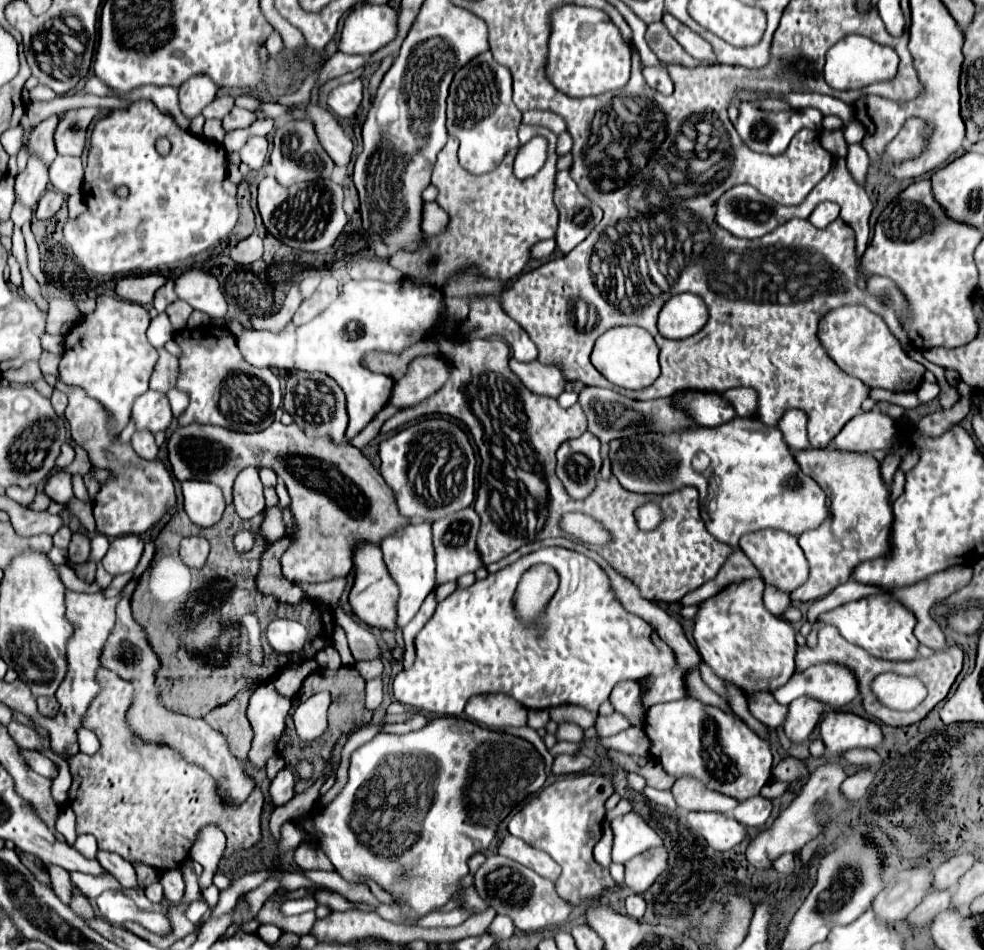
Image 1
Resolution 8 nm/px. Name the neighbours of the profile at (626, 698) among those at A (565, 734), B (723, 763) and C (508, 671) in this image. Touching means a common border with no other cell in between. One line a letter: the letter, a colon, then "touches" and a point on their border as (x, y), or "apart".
A: apart
B: touches (644, 717)
C: touches (621, 682)

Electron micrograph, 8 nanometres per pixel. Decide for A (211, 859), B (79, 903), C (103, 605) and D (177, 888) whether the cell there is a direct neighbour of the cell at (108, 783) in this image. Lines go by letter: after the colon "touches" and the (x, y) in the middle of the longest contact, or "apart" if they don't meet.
A: touches (199, 834)
B: apart
C: touches (92, 697)
D: touches (169, 870)

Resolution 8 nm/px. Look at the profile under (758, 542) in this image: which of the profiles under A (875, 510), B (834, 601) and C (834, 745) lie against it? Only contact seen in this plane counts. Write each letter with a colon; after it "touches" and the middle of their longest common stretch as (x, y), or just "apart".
A: touches (806, 560)
B: apart
C: apart

